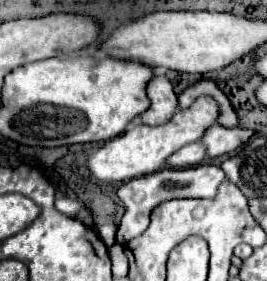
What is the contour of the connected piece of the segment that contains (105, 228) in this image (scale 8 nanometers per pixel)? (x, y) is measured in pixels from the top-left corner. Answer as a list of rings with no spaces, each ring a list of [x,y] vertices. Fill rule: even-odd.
[[[114,223],[104,224],[97,229],[100,239],[102,239],[107,247],[110,247],[115,242],[116,231],[117,225]]]

